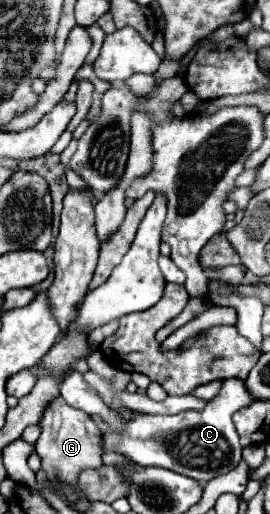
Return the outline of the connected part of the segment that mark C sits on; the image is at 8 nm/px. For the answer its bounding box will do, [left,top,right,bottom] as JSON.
[104,380,254,482]

